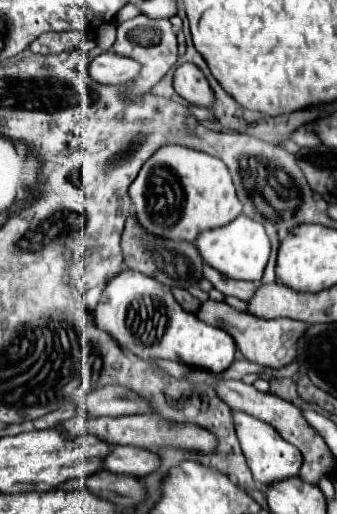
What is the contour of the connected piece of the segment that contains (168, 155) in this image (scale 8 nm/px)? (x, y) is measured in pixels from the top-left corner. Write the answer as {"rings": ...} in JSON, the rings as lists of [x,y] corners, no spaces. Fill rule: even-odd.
{"rings":[[[164,144],[148,158],[130,186],[130,198],[138,222],[148,232],[186,242],[194,242],[202,230],[232,222],[242,212],[226,164],[206,152],[178,144]]]}

